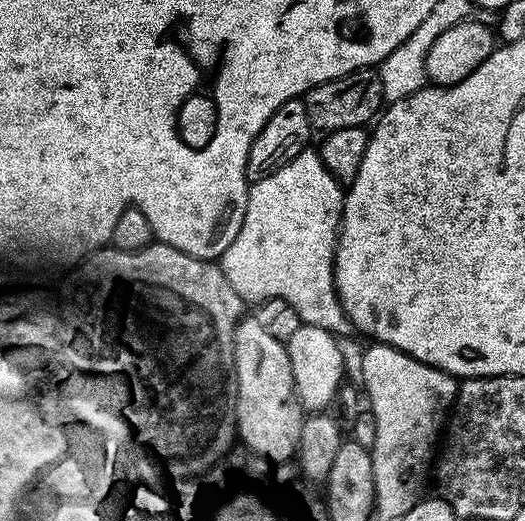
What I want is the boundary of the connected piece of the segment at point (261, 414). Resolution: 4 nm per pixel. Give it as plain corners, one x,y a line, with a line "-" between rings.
243,317
234,330
234,375
238,377
237,437
246,441
243,443
247,449
269,458
273,463
293,459
299,453
302,444
304,407
298,397
286,342
278,339
258,318

